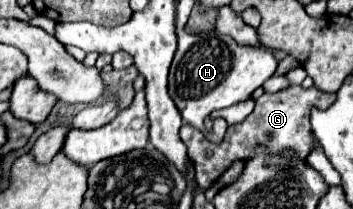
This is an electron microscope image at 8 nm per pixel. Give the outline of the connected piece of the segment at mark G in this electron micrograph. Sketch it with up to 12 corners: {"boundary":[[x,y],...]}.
{"boundary":[[290,86],[264,94],[220,144],[184,124],[180,138],[206,190],[256,144],[306,158],[310,108],[334,94]]}

